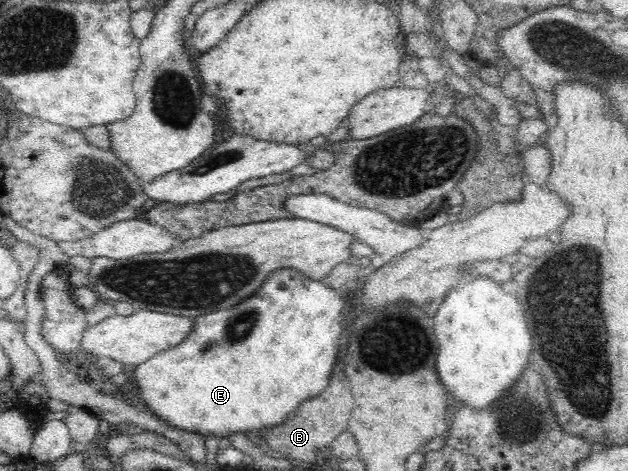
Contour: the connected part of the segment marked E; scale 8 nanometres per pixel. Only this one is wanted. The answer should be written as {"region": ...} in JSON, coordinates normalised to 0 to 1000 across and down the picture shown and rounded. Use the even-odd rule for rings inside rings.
{"region":[[[470,571],[436,573],[406,624],[352,662],[314,671],[311,696],[291,726],[220,775],[215,830],[253,890],[320,926],[366,932],[368,921],[384,917],[390,924],[447,904],[486,851],[482,841],[505,837],[524,815],[527,790],[537,773],[546,654],[556,628],[549,616],[521,609],[514,594],[495,592]]]}

